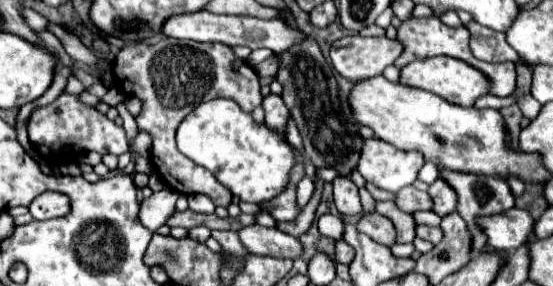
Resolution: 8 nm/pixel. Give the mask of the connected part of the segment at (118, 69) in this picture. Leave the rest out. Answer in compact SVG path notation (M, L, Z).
M162 37L156 45L132 43L126 45L114 59L112 67L116 85L130 95L142 99L142 113L136 117L138 129L152 137L152 163L166 185L174 191L192 195L206 193L216 205L228 207L232 193L224 187L210 171L192 163L184 157L174 143L174 133L180 121L202 101L216 97L230 97L240 103L240 107L252 113L262 103L260 83L254 67L238 59L232 47L222 43L196 43L186 39Z

